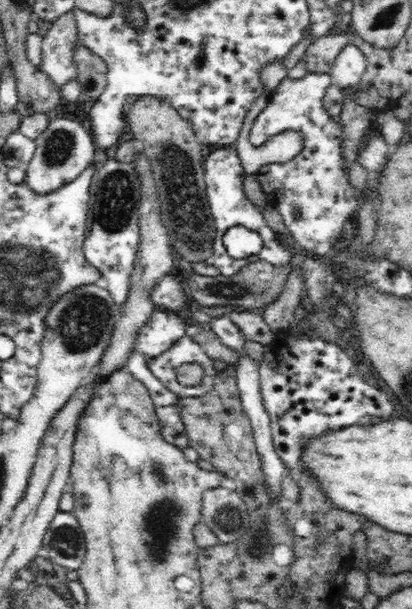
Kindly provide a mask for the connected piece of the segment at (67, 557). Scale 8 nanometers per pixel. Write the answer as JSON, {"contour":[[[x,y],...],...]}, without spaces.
{"contour":[[[58,511],[46,529],[42,550],[52,562],[76,570],[86,554],[86,541],[78,519],[69,512]]]}

